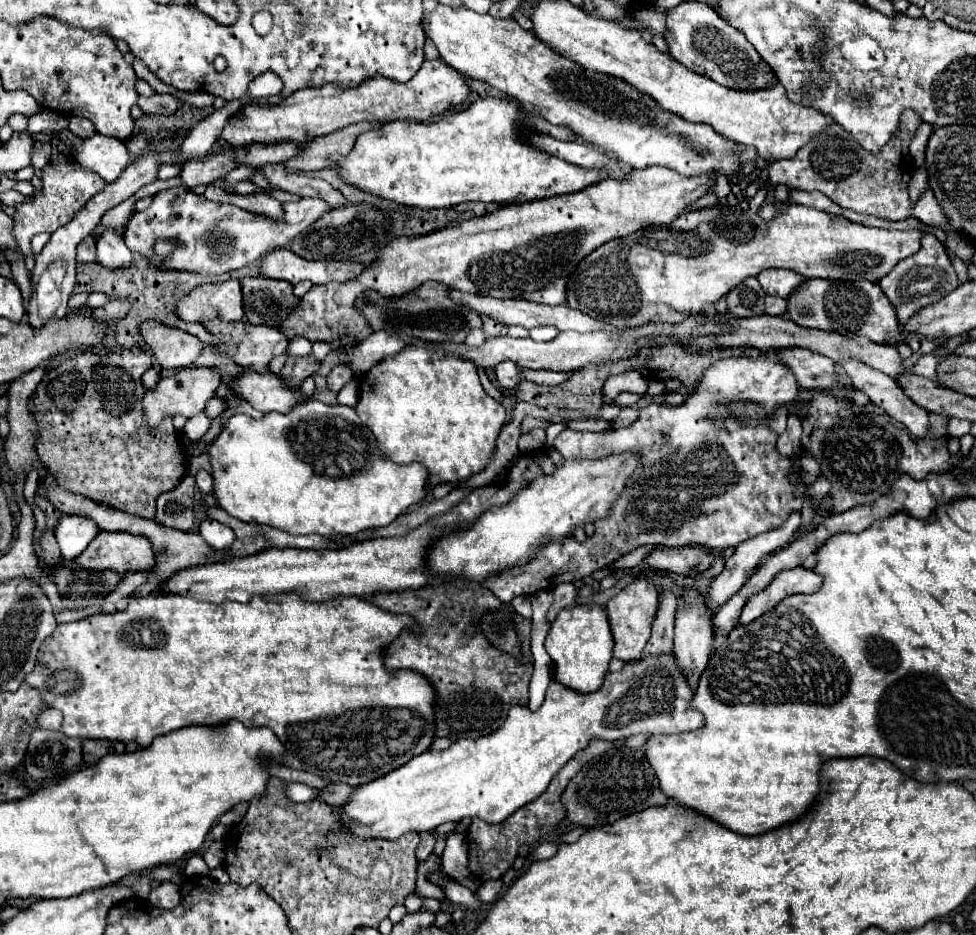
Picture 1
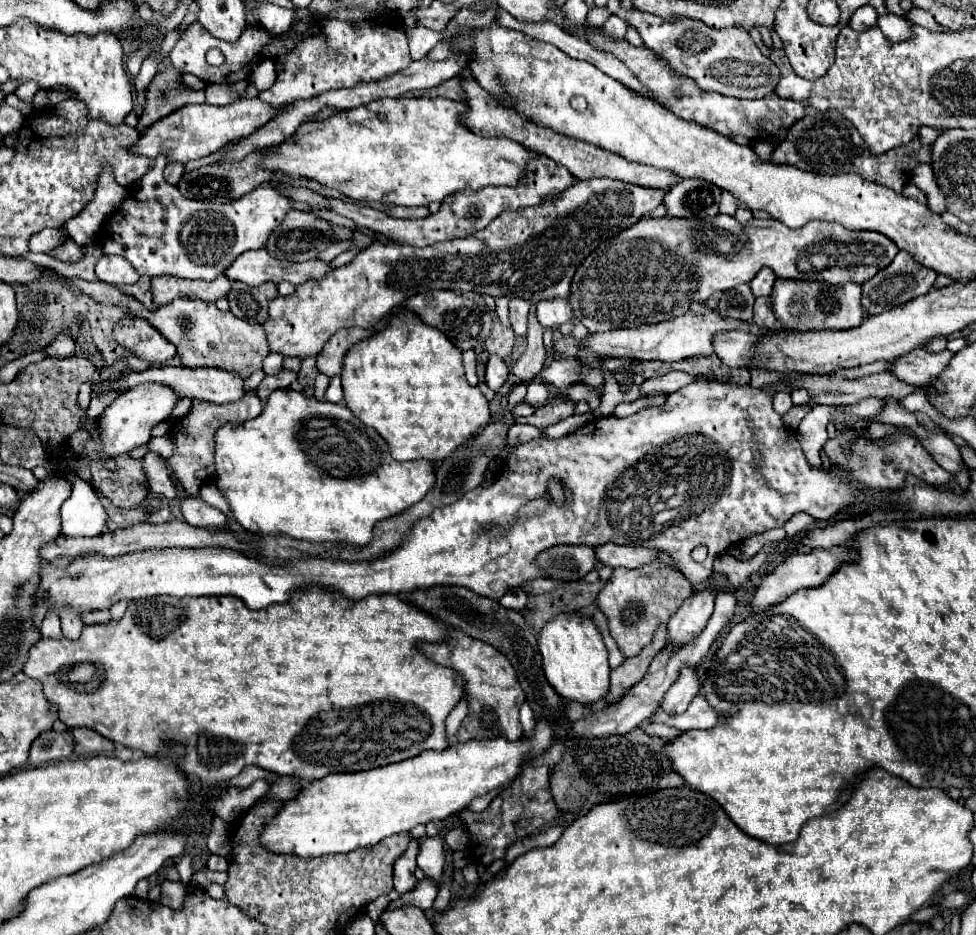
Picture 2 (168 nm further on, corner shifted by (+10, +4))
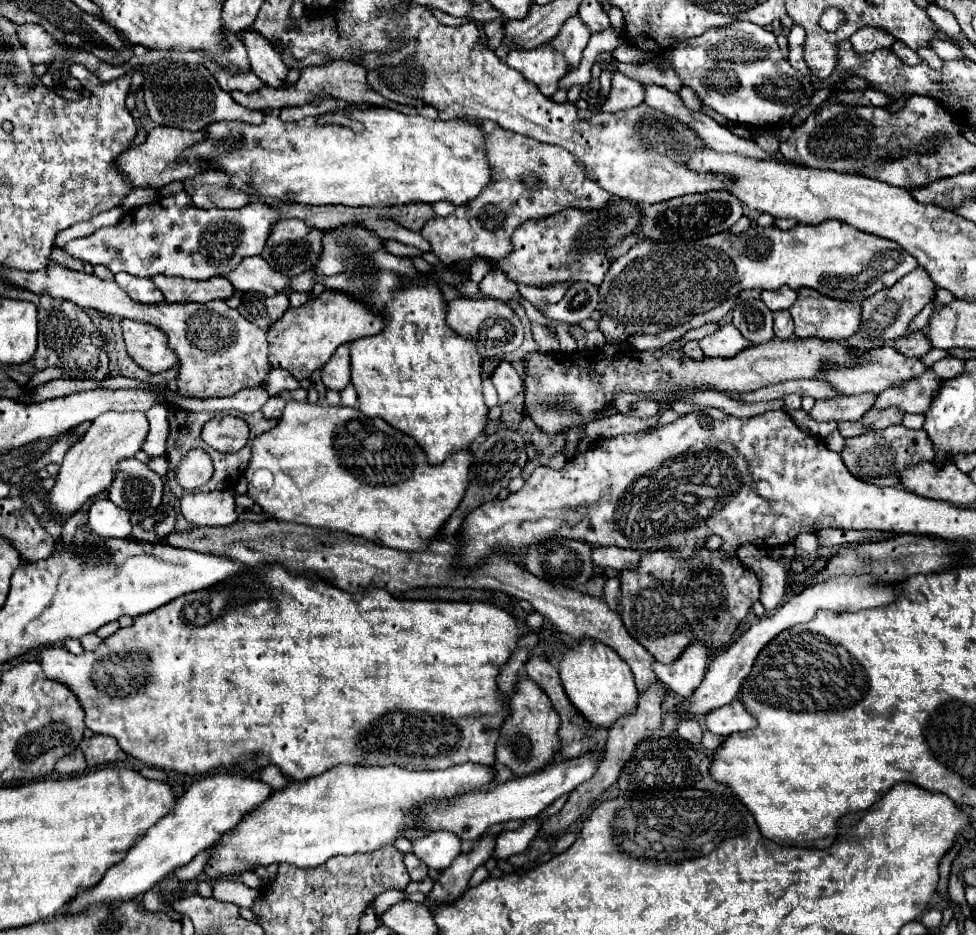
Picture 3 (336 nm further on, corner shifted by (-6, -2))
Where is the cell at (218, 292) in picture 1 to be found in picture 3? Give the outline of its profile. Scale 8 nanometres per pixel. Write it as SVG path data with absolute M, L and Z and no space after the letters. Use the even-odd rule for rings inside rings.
M152 276L152 282L166 296L166 302L210 302L228 300L234 294L226 278L214 276L208 280L184 280L178 276Z

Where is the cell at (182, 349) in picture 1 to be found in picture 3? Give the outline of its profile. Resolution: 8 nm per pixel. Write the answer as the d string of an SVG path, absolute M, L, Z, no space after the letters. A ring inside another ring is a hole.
M124 318L120 326L128 354L140 368L158 374L178 364L178 358L168 348L166 334L160 328L128 318Z

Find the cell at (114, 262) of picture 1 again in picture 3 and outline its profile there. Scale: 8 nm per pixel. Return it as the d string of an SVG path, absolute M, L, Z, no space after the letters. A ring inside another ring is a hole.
M126 272L116 274L114 280L118 282L120 288L124 288L128 292L128 296L134 302L140 302L140 304L160 304L160 302L164 302L164 294L152 284L152 280L128 276Z

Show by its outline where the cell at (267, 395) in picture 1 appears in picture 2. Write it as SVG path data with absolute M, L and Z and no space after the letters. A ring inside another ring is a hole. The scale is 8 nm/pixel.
M158 366L158 368L148 368L144 372L128 372L120 380L104 384L110 390L128 390L132 386L138 386L140 382L160 382L166 386L172 386L174 390L180 390L182 396L188 398L200 398L216 404L226 404L226 402L238 402L246 396L244 390L244 378L240 378L236 372L230 370L220 370L220 368L186 368L186 366Z

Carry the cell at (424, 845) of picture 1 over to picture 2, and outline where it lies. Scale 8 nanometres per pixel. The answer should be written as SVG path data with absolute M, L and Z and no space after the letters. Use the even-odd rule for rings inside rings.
M412 840L406 848L406 852L396 860L394 864L394 890L402 896L416 888L418 880L414 878L416 870L416 856L418 856L418 842Z

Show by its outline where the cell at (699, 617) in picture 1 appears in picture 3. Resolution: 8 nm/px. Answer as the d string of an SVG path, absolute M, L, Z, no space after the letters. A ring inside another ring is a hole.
M684 718L684 720L680 722L678 730L676 730L676 736L682 738L682 740L686 740L686 742L692 744L692 746L698 746L698 744L702 742L702 728L700 728L700 724L698 724L696 720Z

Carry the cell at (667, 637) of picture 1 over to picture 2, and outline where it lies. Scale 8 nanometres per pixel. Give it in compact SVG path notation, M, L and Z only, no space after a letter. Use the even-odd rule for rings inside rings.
M662 624L656 628L652 642L648 646L644 646L638 656L626 658L616 670L610 672L610 692L608 694L612 694L612 698L616 698L616 694L620 694L620 690L632 688L646 674L652 658L666 646L664 644L666 640L668 640L668 628L666 628L666 624Z

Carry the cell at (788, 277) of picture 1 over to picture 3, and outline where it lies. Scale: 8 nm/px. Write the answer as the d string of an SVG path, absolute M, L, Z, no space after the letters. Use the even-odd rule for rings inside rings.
M778 288L778 290L762 290L760 300L770 308L770 310L786 310L796 302L798 294L790 288Z

